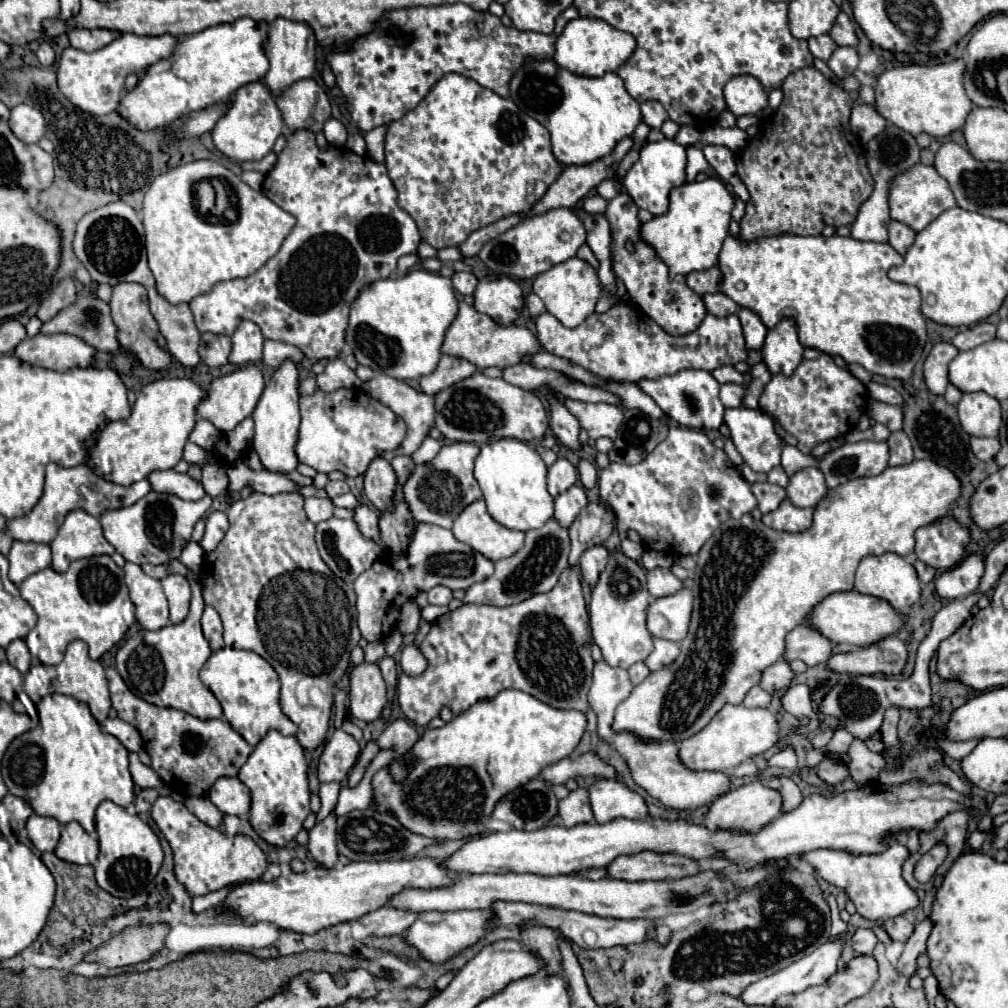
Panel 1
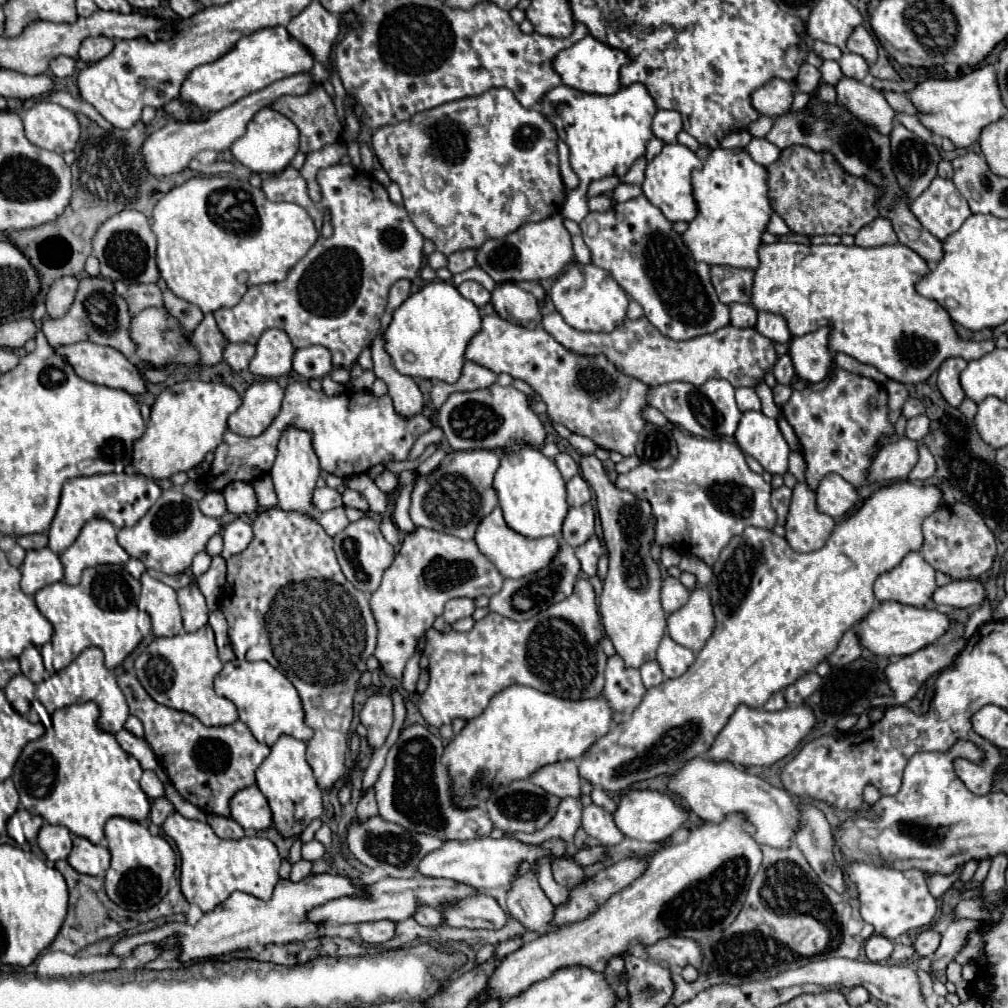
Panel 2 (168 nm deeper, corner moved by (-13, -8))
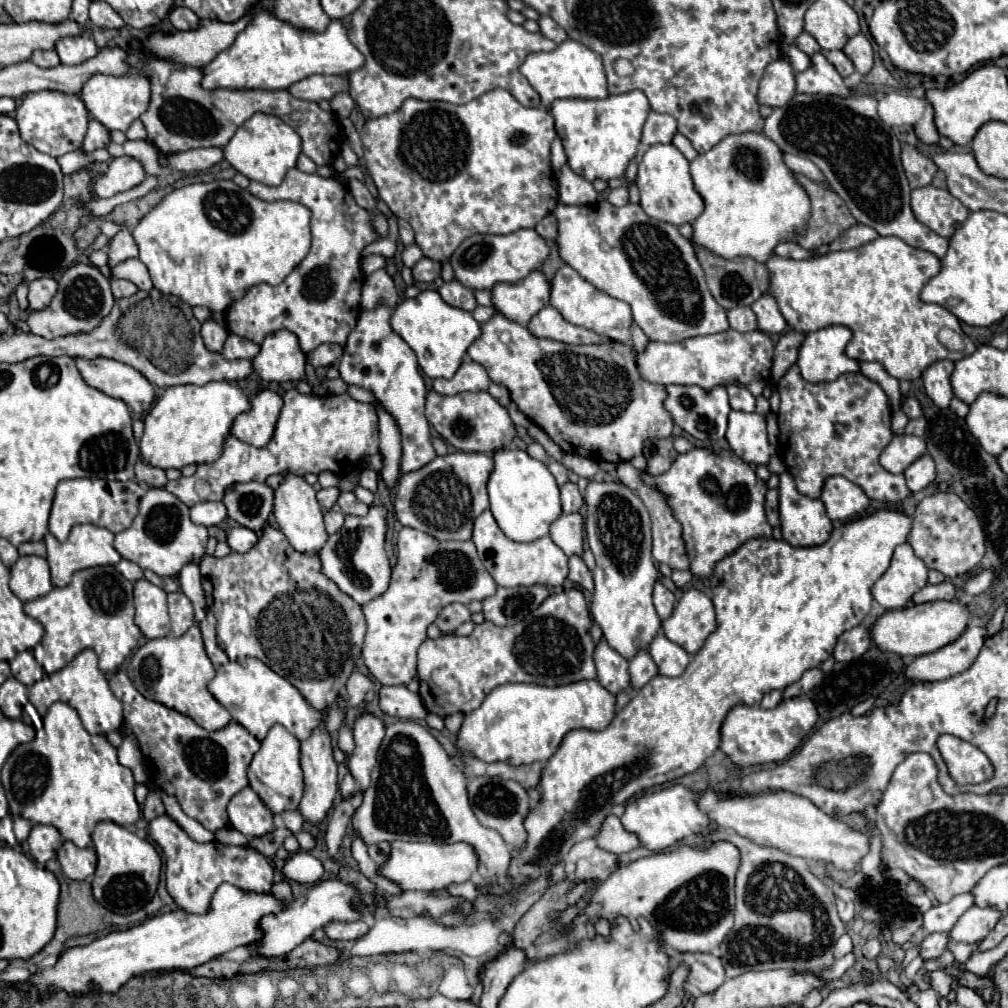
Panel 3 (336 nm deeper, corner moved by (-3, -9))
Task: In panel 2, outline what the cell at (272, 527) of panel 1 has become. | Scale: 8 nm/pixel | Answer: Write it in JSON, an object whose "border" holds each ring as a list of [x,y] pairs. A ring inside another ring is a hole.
{"border":[[[274,507],[260,511],[254,517],[254,541],[250,547],[228,559],[228,575],[220,609],[230,619],[228,637],[236,657],[248,661],[268,661],[298,689],[306,711],[306,723],[314,729],[314,737],[308,741],[306,759],[314,771],[318,787],[330,791],[346,775],[352,699],[356,693],[356,683],[366,671],[366,661],[376,647],[376,621],[368,605],[368,595],[358,591],[342,575],[332,549],[332,537],[326,535],[320,523],[306,515],[288,513]],[[328,695],[334,695],[336,703],[328,705],[328,701],[324,701]]]}

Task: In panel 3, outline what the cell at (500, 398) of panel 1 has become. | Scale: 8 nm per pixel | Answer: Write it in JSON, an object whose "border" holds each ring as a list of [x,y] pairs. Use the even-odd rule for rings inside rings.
{"border":[[[428,392],[426,418],[434,430],[456,450],[462,452],[494,452],[502,450],[516,438],[516,426],[508,416],[508,410],[492,398],[488,392],[460,392],[456,396],[442,396]]]}

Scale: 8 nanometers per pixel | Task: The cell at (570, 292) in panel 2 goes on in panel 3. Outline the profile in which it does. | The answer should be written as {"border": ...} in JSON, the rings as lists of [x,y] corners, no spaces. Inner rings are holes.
{"border":[[[562,266],[550,284],[550,304],[564,316],[564,320],[568,320],[574,326],[582,326],[588,328],[596,334],[608,336],[610,340],[616,342],[624,342],[630,344],[630,324],[632,324],[632,314],[630,314],[630,306],[622,300],[616,300],[604,292],[600,292],[598,288],[594,288],[592,284],[588,284],[574,268],[570,266]]]}

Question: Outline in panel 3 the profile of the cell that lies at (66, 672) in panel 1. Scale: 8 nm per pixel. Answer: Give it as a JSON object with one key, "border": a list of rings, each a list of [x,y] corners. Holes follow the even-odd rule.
{"border":[[[82,650],[64,670],[50,674],[48,678],[42,678],[40,682],[34,682],[28,688],[28,698],[34,706],[28,702],[23,710],[31,718],[36,730],[43,727],[41,716],[46,714],[48,706],[58,701],[70,704],[80,714],[82,726],[90,734],[108,734],[112,730],[118,730],[122,724],[122,704],[120,700],[116,700],[116,696],[112,694],[108,686],[106,676],[100,672],[98,656],[94,654],[94,650]]]}

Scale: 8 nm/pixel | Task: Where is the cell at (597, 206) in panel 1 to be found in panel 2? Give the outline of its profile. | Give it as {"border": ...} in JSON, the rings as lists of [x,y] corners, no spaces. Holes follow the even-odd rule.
{"border":[[[598,195],[598,197],[590,197],[588,205],[590,211],[608,211],[612,207],[612,201],[606,195]]]}

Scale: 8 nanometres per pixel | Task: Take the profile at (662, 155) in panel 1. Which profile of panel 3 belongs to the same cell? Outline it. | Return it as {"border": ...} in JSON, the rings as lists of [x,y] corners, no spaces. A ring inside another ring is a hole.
{"border":[[[654,144],[644,152],[642,162],[638,164],[636,186],[640,190],[640,206],[650,218],[680,226],[686,222],[694,222],[704,210],[704,202],[694,190],[690,178],[690,164],[672,144]]]}

